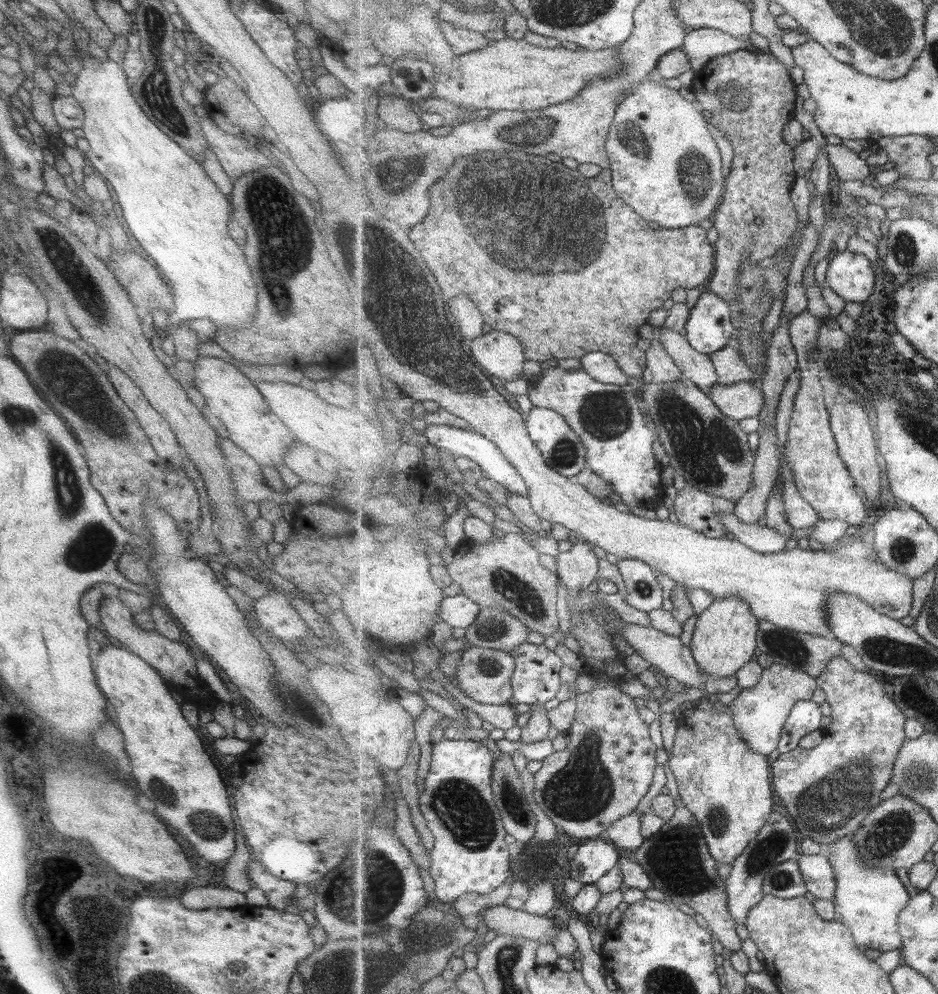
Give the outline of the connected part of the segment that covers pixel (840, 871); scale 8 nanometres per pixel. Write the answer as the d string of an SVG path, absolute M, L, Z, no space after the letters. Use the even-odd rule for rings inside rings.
M840 838L828 845L828 851L827 857L837 874L837 893L833 900L837 906L835 921L847 925L857 944L864 944L881 952L901 950L903 936L899 930L899 917L911 901L911 894L907 886L899 880L897 869L867 867L861 861L858 846L853 838Z

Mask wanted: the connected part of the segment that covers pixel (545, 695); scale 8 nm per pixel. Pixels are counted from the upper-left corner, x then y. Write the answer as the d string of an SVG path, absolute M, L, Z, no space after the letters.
M521 644L511 654L516 662L513 703L543 706L553 700L563 683L561 657L545 644Z

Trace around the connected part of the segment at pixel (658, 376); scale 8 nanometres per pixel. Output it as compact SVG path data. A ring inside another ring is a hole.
M663 326L654 328L653 332L654 339L651 341L653 345L646 349L649 357L643 383L677 383L683 380L685 377L679 366L661 343Z

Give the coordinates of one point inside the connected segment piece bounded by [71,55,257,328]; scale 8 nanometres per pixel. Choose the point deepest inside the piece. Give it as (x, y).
(178, 215)

